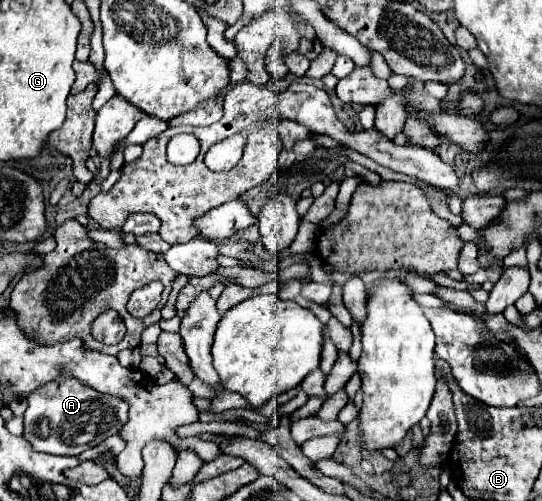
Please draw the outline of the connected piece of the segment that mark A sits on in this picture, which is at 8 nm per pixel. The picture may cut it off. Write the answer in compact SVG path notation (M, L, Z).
M58 377L58 381L48 381L42 385L42 389L36 389L28 401L28 409L24 413L24 437L32 443L36 451L52 453L52 455L80 455L92 447L98 447L108 437L118 435L122 431L122 425L126 425L128 417L128 405L126 401L120 401L122 397L110 397L106 393L98 393L96 389L90 389L90 385L82 385L80 381L74 381L72 377Z

